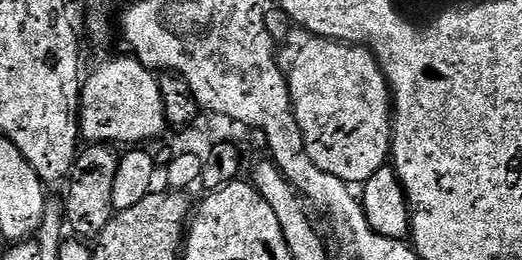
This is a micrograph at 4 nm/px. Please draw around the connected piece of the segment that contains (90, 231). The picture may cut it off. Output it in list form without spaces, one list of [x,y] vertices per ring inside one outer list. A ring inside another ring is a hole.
[[[89,144],[78,151],[77,160],[73,163],[73,171],[67,181],[69,193],[63,196],[65,223],[70,229],[73,227],[74,237],[86,242],[96,241],[97,237],[103,234],[105,227],[112,222],[115,213],[111,202],[111,189],[115,187],[115,174],[119,174],[120,161],[118,149],[108,144]]]

